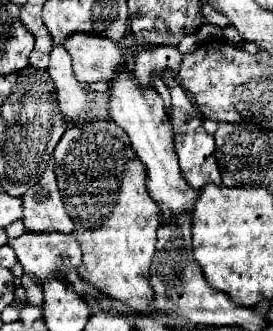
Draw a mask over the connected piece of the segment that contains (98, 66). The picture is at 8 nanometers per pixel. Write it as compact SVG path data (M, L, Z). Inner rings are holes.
M72 33L62 47L70 53L74 77L80 83L110 81L116 69L126 63L126 55L116 43L96 39L96 35Z

